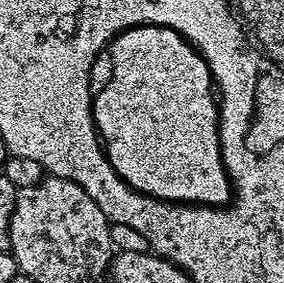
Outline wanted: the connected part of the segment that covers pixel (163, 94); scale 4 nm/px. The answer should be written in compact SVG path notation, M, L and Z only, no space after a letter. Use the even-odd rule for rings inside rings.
M145 25L132 27L129 31L121 31L110 44L112 51L112 76L104 88L95 92L92 101L92 119L96 122L97 132L102 140L102 146L108 153L108 159L112 167L122 176L128 185L141 191L144 195L152 195L155 199L162 199L170 203L191 203L206 207L223 207L231 200L232 180L228 178L228 171L224 167L224 158L220 148L220 112L218 110L218 99L214 94L214 80L208 63L199 51L176 31L172 31L166 25Z

